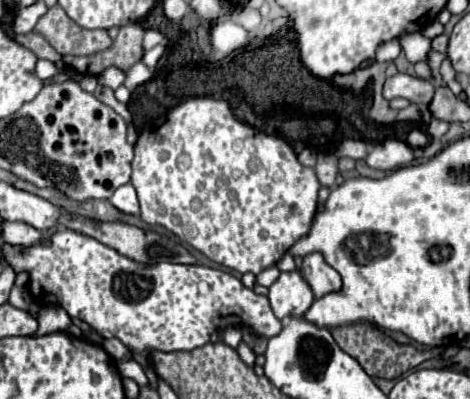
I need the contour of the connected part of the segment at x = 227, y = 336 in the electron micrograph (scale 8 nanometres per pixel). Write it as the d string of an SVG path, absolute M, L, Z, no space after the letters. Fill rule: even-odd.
M227 328L221 332L221 342L231 346L231 348L237 348L239 342L241 342L241 330L239 328Z

